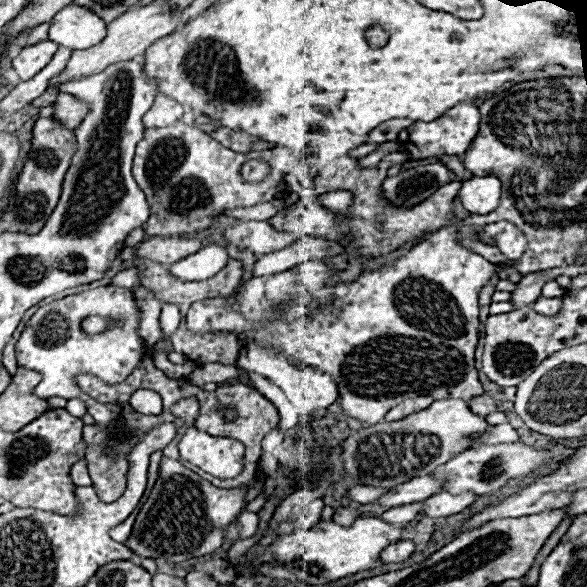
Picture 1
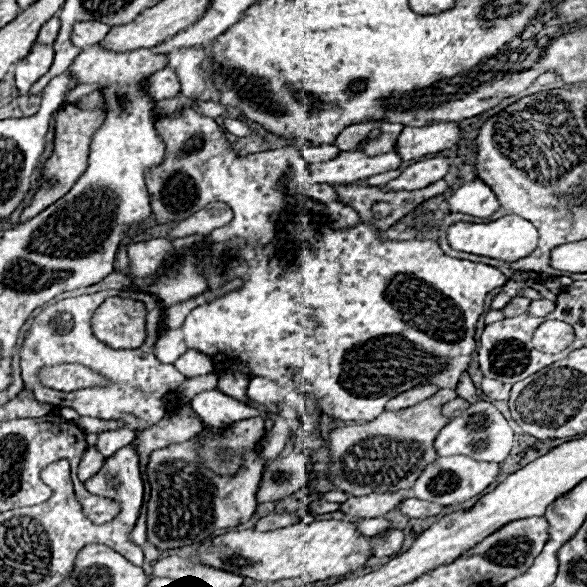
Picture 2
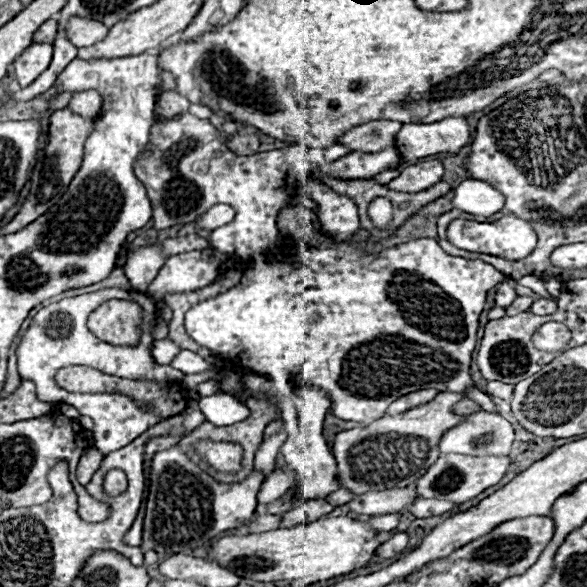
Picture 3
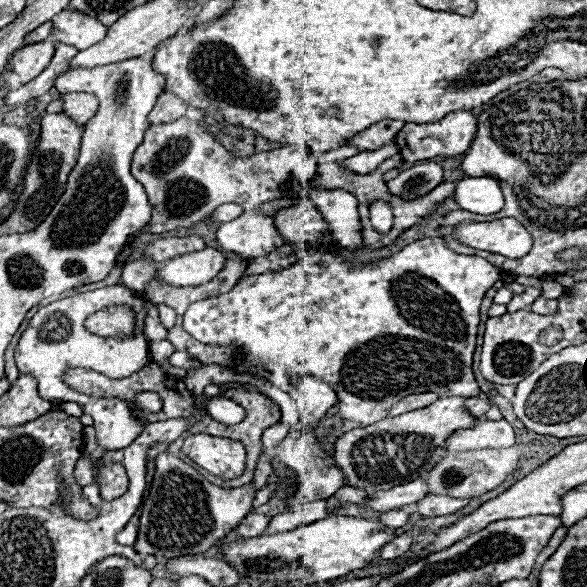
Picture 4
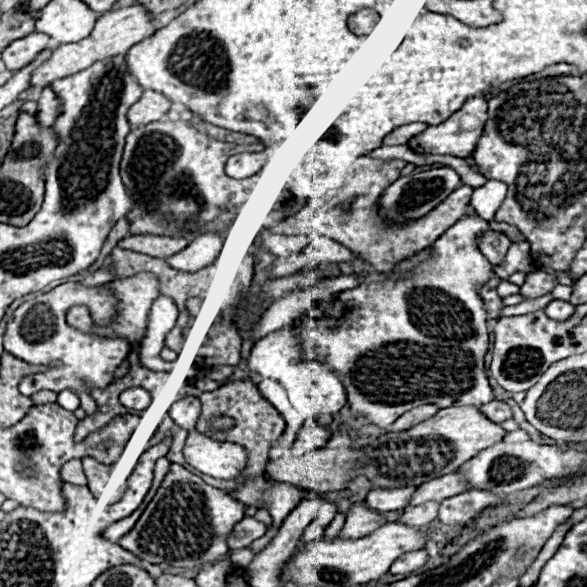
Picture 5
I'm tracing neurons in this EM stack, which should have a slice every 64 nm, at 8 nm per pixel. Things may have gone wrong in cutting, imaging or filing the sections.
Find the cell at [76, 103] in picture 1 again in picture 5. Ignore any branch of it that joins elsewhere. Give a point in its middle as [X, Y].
[50, 108]

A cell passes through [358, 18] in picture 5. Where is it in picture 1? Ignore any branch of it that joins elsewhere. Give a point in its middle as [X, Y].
[377, 37]

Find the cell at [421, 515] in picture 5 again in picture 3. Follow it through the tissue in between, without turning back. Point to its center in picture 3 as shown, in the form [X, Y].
[389, 522]

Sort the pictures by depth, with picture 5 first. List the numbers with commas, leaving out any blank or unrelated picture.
5, 1, 4, 3, 2

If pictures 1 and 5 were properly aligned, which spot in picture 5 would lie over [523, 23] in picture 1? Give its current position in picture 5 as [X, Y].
[529, 27]

